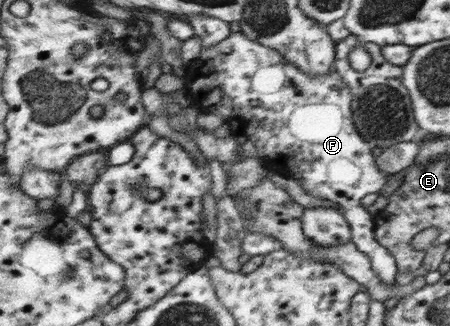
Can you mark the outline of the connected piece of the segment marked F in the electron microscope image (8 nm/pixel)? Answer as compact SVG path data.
M239 31L239 32L237 32L237 33L234 33L234 34L231 34L231 36L229 36L229 38L227 38L227 40L225 40L225 41L223 41L223 42L221 42L221 43L219 43L219 44L217 44L217 46L212 46L212 47L211 47L211 48L205 48L205 49L202 49L202 50L201 50L201 53L200 53L200 54L199 54L199 57L198 57L198 58L196 58L196 59L194 59L194 60L192 60L192 62L191 62L191 63L188 63L188 64L187 64L187 65L186 65L186 66L185 66L185 67L183 67L183 68L181 68L181 70L182 70L182 71L183 71L183 72L184 72L184 74L185 74L185 75L186 75L186 76L187 76L187 78L188 78L188 80L189 80L189 82L188 82L188 83L187 83L187 87L186 87L186 90L187 90L187 94L189 94L189 95L190 95L190 97L191 97L191 102L192 102L192 103L191 103L191 104L192 104L192 105L193 105L193 106L195 106L195 107L197 107L197 108L198 108L198 109L199 109L199 110L200 110L200 112L201 112L201 113L202 113L202 112L213 112L213 113L215 113L215 114L219 114L219 115L220 115L220 116L221 116L221 117L222 117L222 118L223 118L223 120L225 120L225 121L224 121L224 122L227 122L227 123L229 123L229 124L230 124L230 129L231 129L231 132L232 132L232 136L233 136L233 137L235 137L235 138L236 138L236 139L237 139L237 140L238 140L238 141L239 141L239 142L240 142L240 143L241 143L241 144L242 144L242 147L243 147L243 148L244 148L244 150L242 150L242 158L240 158L240 160L234 160L234 162L223 162L223 170L224 170L224 173L225 173L225 175L226 175L226 179L227 179L227 182L228 182L228 181L229 181L229 179L230 179L230 177L231 177L231 176L230 176L230 174L229 174L229 168L231 168L231 165L232 165L232 164L233 164L233 163L235 163L235 162L239 162L239 161L245 161L245 160L248 160L248 158L249 158L249 157L250 157L250 156L253 156L253 157L256 157L256 158L257 158L257 159L259 159L259 160L261 160L261 162L262 162L262 163L263 163L263 165L264 165L264 166L266 166L266 167L267 167L267 168L268 168L268 169L269 169L269 170L276 170L276 171L277 171L277 172L281 172L281 174L284 174L284 175L285 175L285 176L287 176L287 177L289 177L289 178L293 178L293 179L295 179L295 180L296 180L296 181L297 181L297 182L298 182L298 183L299 183L299 184L301 184L301 185L302 185L302 186L303 186L303 188L304 188L304 189L305 189L305 190L306 190L306 191L307 191L307 192L308 192L308 193L311 193L311 194L312 194L312 195L315 195L315 196L316 196L316 197L321 197L321 198L322 198L322 199L329 199L329 200L331 200L331 201L333 201L333 202L334 202L334 203L337 203L337 204L339 204L339 206L340 206L340 209L342 209L342 211L343 211L343 213L344 213L344 215L345 215L345 216L346 216L346 219L347 219L347 220L348 220L348 221L349 221L349 224L350 224L350 225L351 225L351 228L352 228L352 241L353 241L353 242L354 242L354 243L355 243L355 244L356 244L356 245L357 245L357 246L358 246L358 249L359 249L359 250L360 250L360 251L363 251L363 252L364 252L364 253L365 253L365 254L366 254L366 255L367 255L367 256L369 256L369 258L371 258L371 260L372 260L372 267L373 267L373 270L374 270L374 271L375 271L375 272L376 272L376 274L378 274L378 277L379 277L379 278L381 278L381 280L382 280L382 281L383 281L383 282L384 282L384 283L385 283L385 284L396 284L396 283L397 283L397 278L398 278L398 273L399 273L399 270L398 270L398 266L397 266L397 263L396 263L396 260L395 260L395 257L394 257L394 256L393 256L393 255L392 255L392 252L391 252L391 251L390 251L390 250L389 250L389 249L388 249L388 248L387 248L387 247L386 247L386 246L383 246L383 245L382 245L382 244L379 244L379 242L377 242L377 239L376 239L376 238L375 238L375 222L372 222L372 221L371 221L371 217L372 217L372 215L371 215L371 214L369 214L369 212L367 212L367 211L366 211L366 210L365 210L365 208L364 208L364 206L363 206L363 205L362 205L362 200L363 200L363 198L365 198L365 197L366 197L366 196L367 196L367 195L370 195L370 194L373 194L373 193L379 193L379 192L381 192L381 190L383 190L383 188L385 188L385 186L387 186L387 182L389 182L389 180L391 180L391 176L393 176L393 175L389 175L389 174L387 174L387 173L383 173L383 170L381 170L381 169L380 169L380 168L379 168L379 165L378 165L378 162L377 162L377 161L376 161L376 156L375 156L375 155L373 155L373 152L371 152L371 149L372 149L372 147L371 147L371 146L370 146L370 145L369 145L369 144L368 144L368 142L367 142L367 141L366 141L366 139L365 139L365 138L363 138L363 137L362 137L362 135L361 135L361 134L359 134L359 131L358 131L358 130L357 130L357 127L356 127L356 124L355 124L355 121L354 121L354 109L353 109L353 108L354 108L354 106L353 106L353 95L352 95L352 92L351 92L351 87L350 87L350 86L349 86L349 85L348 85L348 84L347 84L347 83L346 83L346 82L345 82L345 81L344 81L344 80L343 80L343 78L341 78L341 75L340 75L340 74L339 74L339 73L337 73L337 72L336 72L336 71L335 71L335 70L333 70L333 71L332 71L332 72L330 72L330 74L322 74L322 76L318 76L318 74L316 74L316 76L313 76L313 75L312 75L312 74L307 74L307 73L306 73L306 72L303 72L303 71L302 71L302 70L301 70L301 69L300 69L300 68L299 68L299 67L298 67L298 66L295 66L295 65L294 65L294 64L291 64L291 63L290 63L290 62L289 62L289 61L288 61L288 60L287 60L287 59L286 59L286 58L285 58L285 57L284 57L284 56L283 56L283 55L282 55L282 54L281 54L281 53L280 53L280 52L279 52L279 51L278 51L278 50L275 50L275 49L274 49L274 48L271 48L271 47L269 47L269 46L263 46L263 45L259 45L259 42L255 42L255 41L253 41L253 40L249 40L249 38L247 38L247 36L245 36L245 34L242 34L242 33L241 33L241 32L240 32L240 31Z

